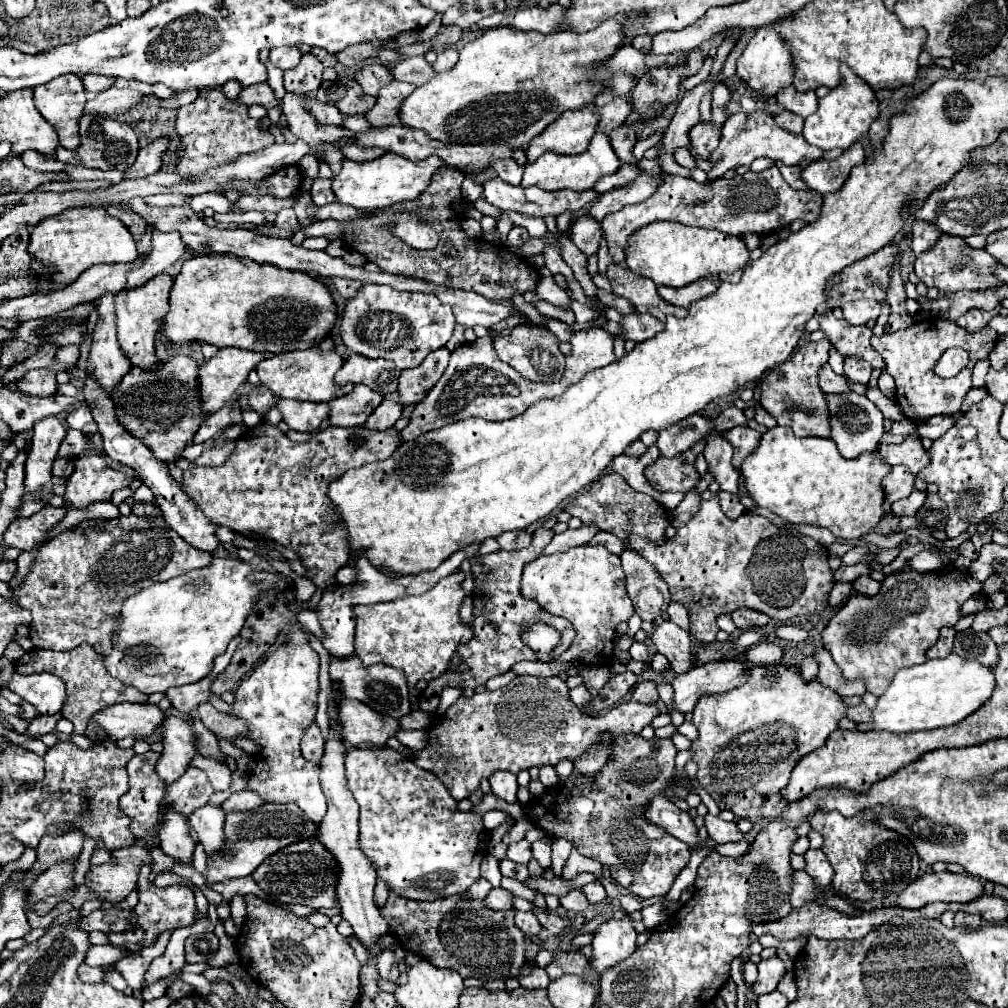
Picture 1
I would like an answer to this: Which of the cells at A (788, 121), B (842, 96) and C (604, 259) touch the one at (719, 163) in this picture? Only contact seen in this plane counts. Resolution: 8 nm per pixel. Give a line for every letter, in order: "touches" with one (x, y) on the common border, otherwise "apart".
A: touches (784, 128)
B: touches (811, 143)
C: apart

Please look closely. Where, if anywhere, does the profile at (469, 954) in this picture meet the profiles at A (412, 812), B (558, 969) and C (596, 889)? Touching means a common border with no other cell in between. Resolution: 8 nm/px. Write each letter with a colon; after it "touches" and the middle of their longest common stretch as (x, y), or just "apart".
A: touches (425, 900)
B: apart
C: apart

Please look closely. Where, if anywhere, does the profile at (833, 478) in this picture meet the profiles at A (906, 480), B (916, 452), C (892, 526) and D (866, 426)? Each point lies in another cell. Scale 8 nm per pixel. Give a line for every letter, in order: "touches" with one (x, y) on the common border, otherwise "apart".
A: touches (882, 486)
B: touches (883, 458)
C: touches (880, 520)
D: touches (847, 457)

